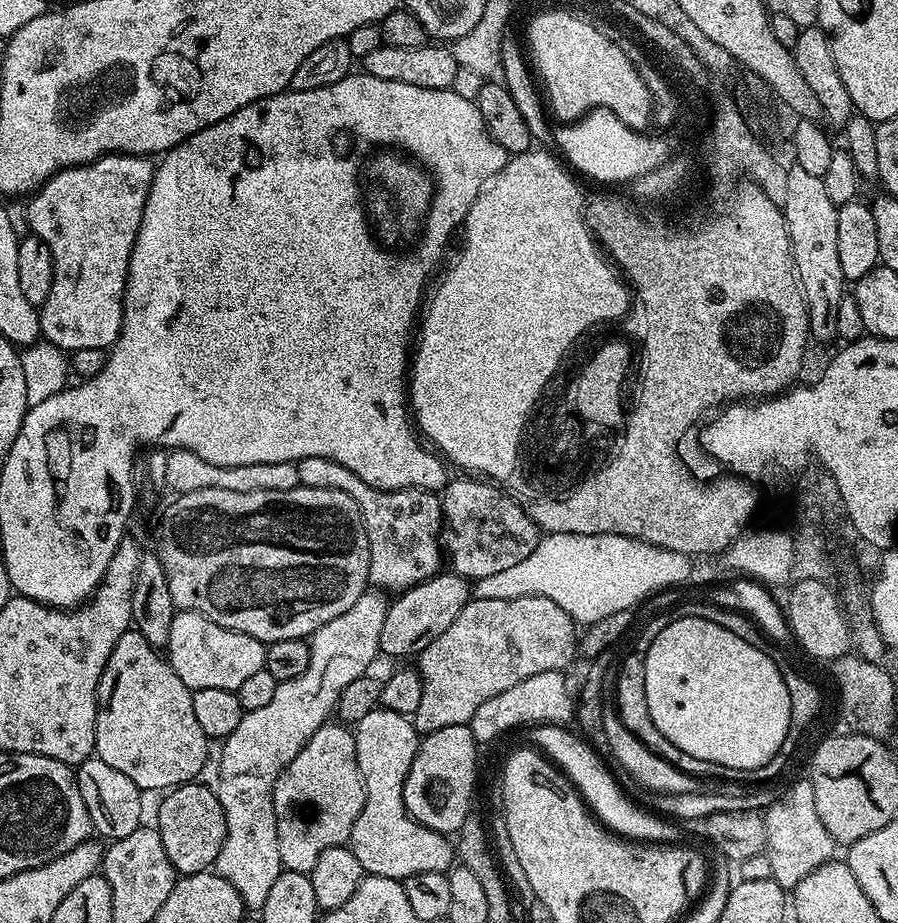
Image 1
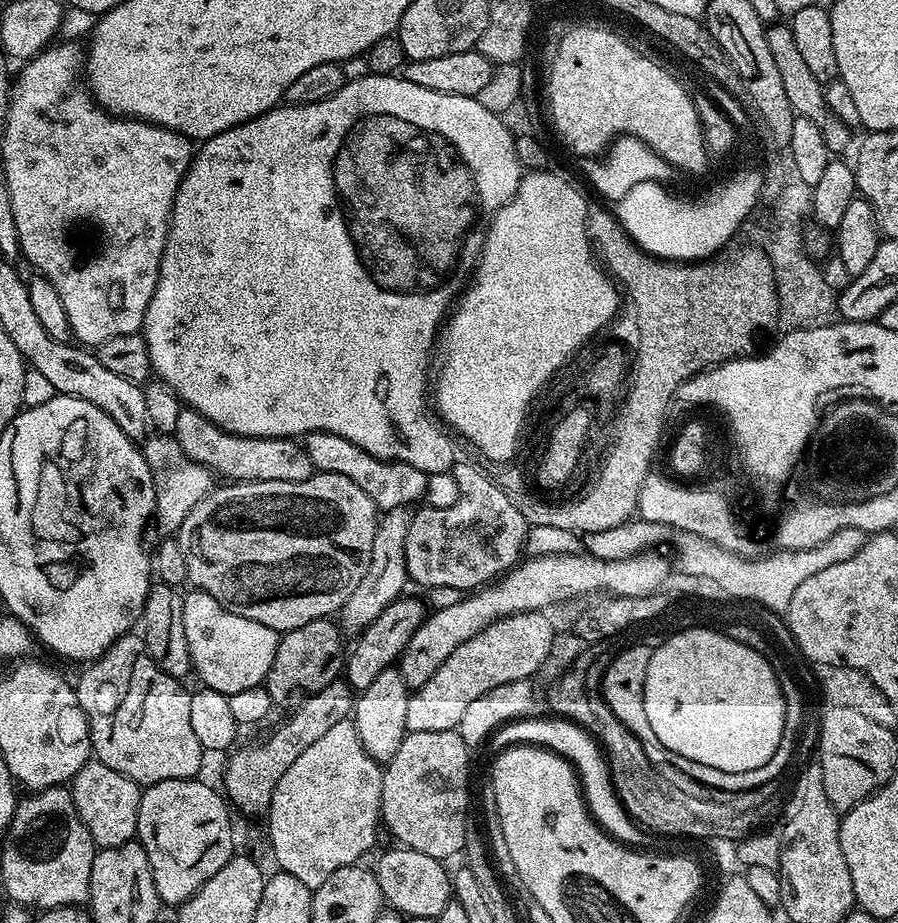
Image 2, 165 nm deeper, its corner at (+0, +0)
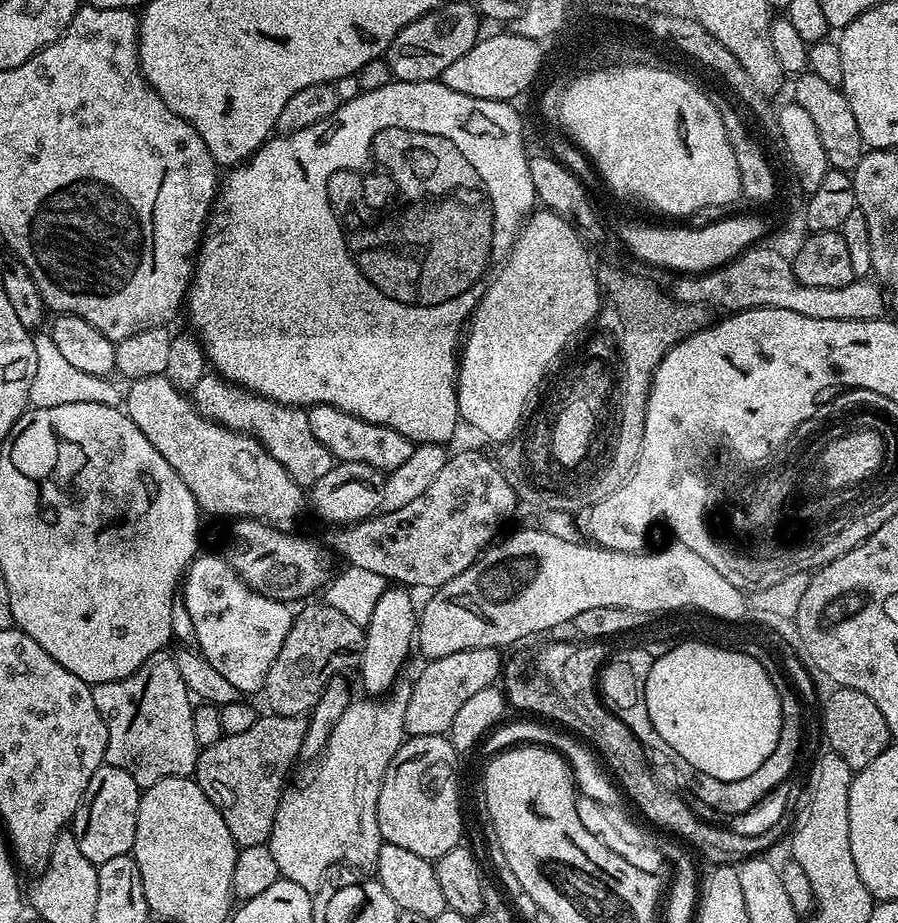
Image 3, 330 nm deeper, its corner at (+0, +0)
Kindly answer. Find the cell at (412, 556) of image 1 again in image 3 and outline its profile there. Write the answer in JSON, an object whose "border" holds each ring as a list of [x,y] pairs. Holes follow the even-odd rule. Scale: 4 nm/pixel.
{"border":[[[314,404],[307,409],[310,418],[310,430],[314,438],[330,450],[336,462],[366,462],[366,466],[374,466],[382,473],[398,470],[402,462],[410,459],[416,445],[406,434],[398,434],[398,430],[390,430],[390,426],[378,426],[374,422],[366,422],[354,414],[346,414],[346,410],[338,410],[338,406]]]}

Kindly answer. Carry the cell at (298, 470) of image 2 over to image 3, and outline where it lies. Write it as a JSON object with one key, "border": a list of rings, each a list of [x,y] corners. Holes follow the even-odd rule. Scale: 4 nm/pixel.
{"border":[[[205,374],[198,378],[198,386],[190,393],[192,405],[207,420],[220,424],[235,432],[241,432],[254,439],[270,453],[302,486],[311,486],[318,482],[318,478],[330,474],[333,466],[332,455],[318,438],[314,438],[310,430],[310,418],[303,407],[294,404],[279,404],[270,398],[251,392],[249,388],[242,388],[238,384],[231,384],[216,374]]]}

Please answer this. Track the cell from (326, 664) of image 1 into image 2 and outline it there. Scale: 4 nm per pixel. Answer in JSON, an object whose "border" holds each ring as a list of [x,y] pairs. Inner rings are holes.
{"border":[[[405,506],[383,513],[377,519],[374,546],[370,549],[370,567],[367,568],[362,582],[358,582],[354,594],[350,594],[350,598],[344,603],[342,609],[342,617],[344,616],[342,624],[345,629],[363,630],[374,618],[378,618],[378,614],[382,614],[382,610],[386,610],[386,606],[390,606],[405,595],[404,584],[407,585],[409,579],[404,554],[406,552],[406,534],[408,527],[412,524],[412,513],[413,509]]]}

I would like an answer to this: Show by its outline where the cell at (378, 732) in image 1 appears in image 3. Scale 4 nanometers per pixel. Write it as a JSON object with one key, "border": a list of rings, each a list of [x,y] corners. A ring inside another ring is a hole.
{"border":[[[390,586],[374,606],[370,622],[364,628],[364,653],[360,659],[358,675],[367,695],[378,698],[391,691],[392,685],[401,679],[404,663],[414,652],[414,641],[418,627],[418,604],[412,601],[413,593],[404,586]]]}

